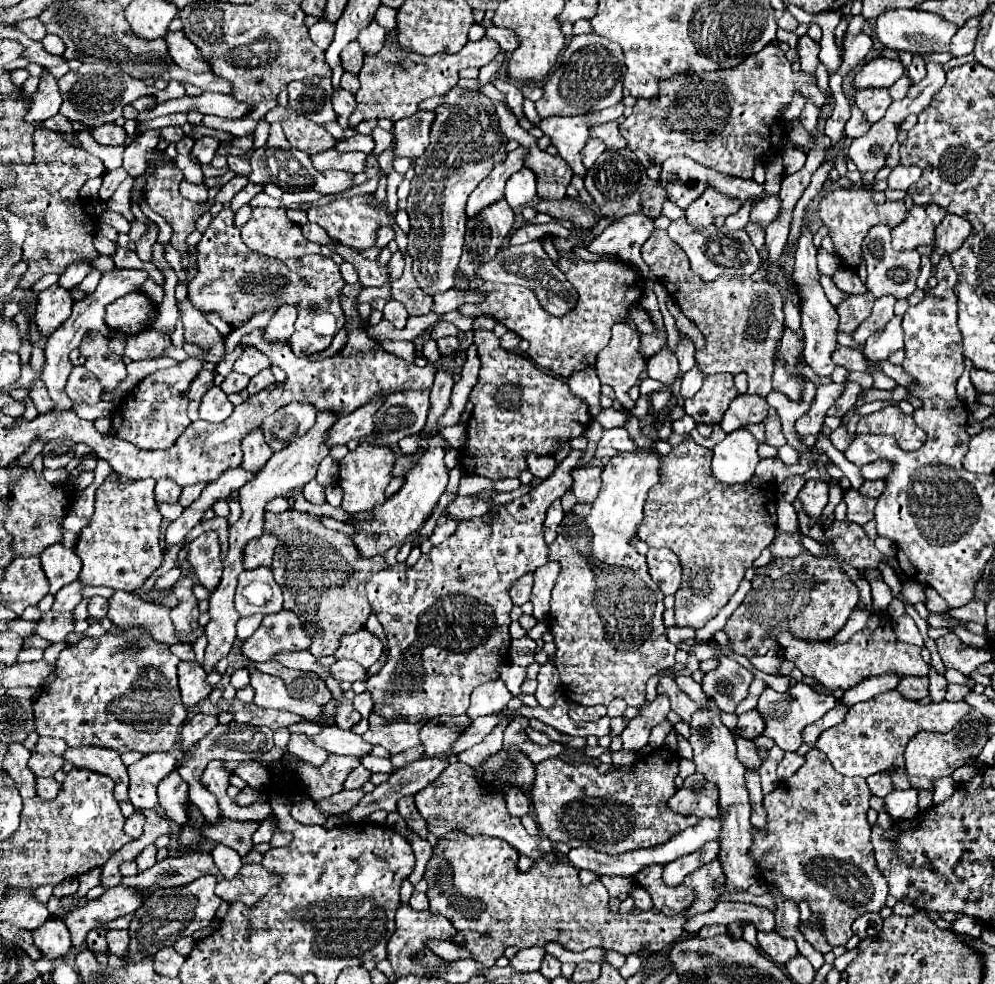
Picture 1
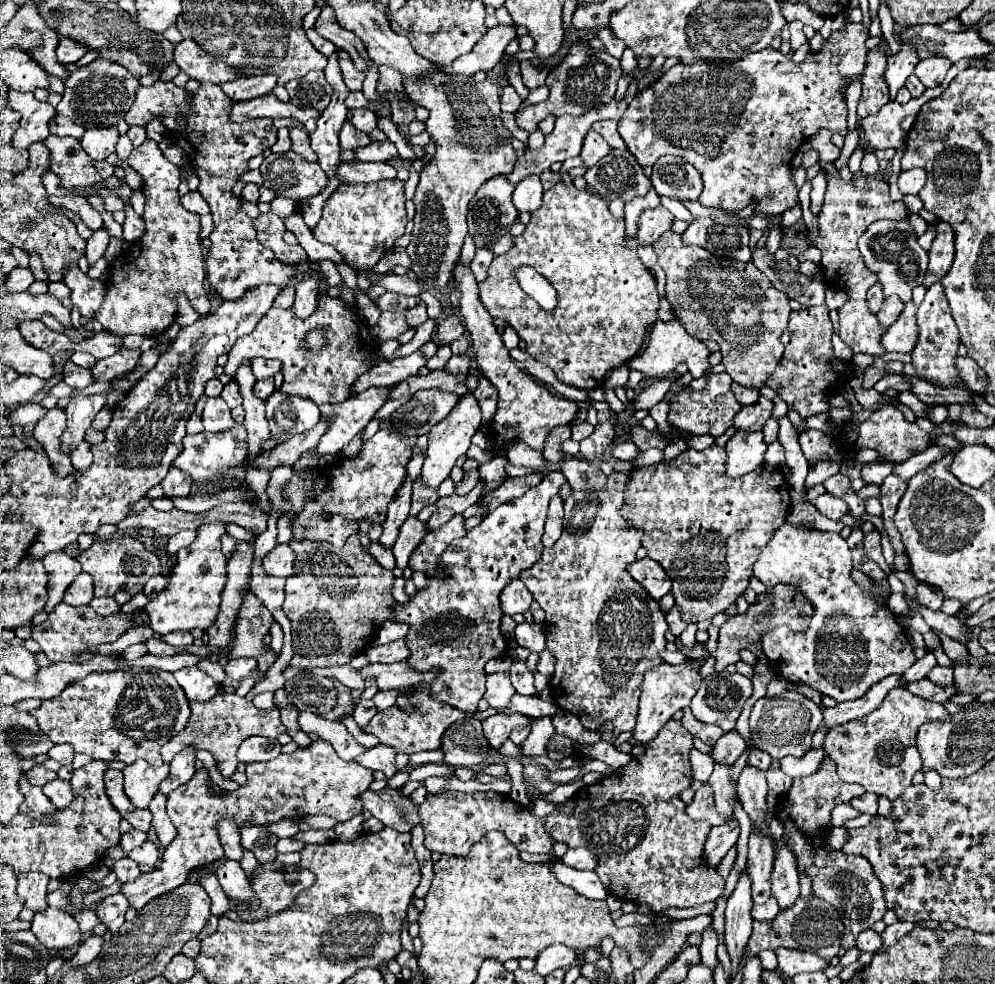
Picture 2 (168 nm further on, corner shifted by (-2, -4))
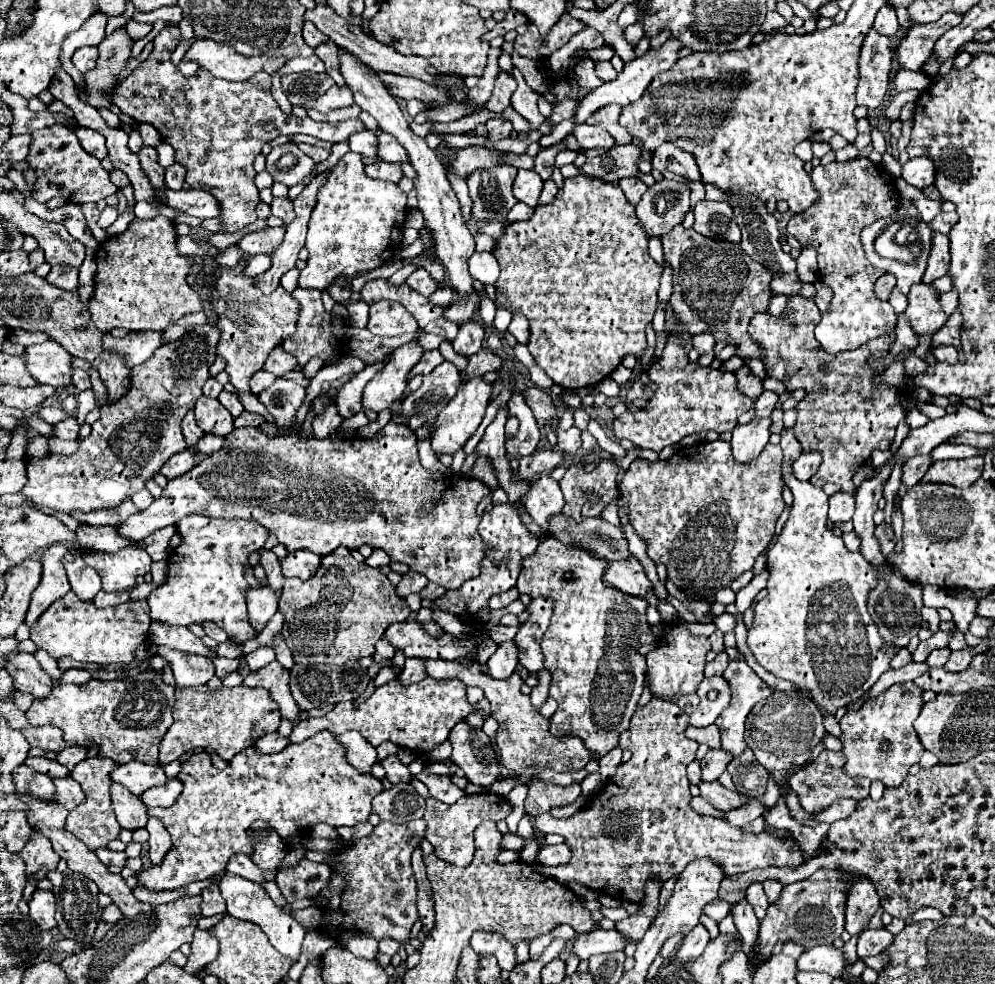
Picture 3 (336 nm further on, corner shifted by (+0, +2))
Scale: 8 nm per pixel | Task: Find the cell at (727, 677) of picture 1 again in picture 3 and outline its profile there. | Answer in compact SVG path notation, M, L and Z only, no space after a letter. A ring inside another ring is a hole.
M722 675L706 677L698 685L698 697L700 705L698 711L690 715L690 723L696 727L706 727L716 721L716 717L730 705L732 693L730 693L730 683Z

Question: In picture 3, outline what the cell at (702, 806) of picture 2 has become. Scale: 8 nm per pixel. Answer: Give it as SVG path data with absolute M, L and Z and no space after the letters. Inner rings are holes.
M702 781L700 785L700 797L704 797L708 803L712 803L718 811L730 811L730 809L736 809L742 805L740 801L740 795L736 791L730 791L726 789L720 781Z

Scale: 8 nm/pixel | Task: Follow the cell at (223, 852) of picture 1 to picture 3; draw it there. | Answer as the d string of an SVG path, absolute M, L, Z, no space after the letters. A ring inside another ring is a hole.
M224 873L222 879L220 879L220 893L222 897L226 899L226 905L228 905L228 913L234 915L236 919L244 919L244 921L252 921L256 925L262 927L262 931L268 935L270 943L286 957L298 961L298 955L300 955L300 947L302 947L302 941L306 937L306 931L304 927L294 919L290 917L288 913L282 913L270 899L270 895L258 885L258 883L250 883L248 879L242 879L240 875L234 875L234 873Z

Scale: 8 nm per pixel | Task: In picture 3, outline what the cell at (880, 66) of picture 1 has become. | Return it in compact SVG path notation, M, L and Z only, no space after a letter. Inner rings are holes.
M946 13L934 23L910 27L902 35L900 45L896 49L896 59L898 59L900 67L910 69L910 71L918 71L924 65L924 61L930 57L930 51L932 51L936 39L940 35L944 35L950 27L958 25L960 21L962 21L960 15Z

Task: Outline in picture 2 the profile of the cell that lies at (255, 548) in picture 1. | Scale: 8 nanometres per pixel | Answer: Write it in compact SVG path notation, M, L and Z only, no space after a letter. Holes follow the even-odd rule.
M276 545L264 557L262 565L264 565L268 575L274 575L274 577L292 577L292 575L296 575L294 561L296 561L296 553L288 545Z

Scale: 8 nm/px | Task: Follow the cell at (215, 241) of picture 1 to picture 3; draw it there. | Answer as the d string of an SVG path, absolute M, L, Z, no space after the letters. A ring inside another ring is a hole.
M166 25L154 39L154 51L150 57L118 85L114 105L136 121L154 125L162 139L176 149L176 161L188 171L186 183L194 189L204 189L218 199L220 221L226 233L242 231L256 221L254 207L260 197L254 185L256 171L252 163L264 143L288 133L306 133L330 143L340 143L354 131L364 129L360 119L318 123L310 117L298 119L296 115L284 115L270 95L270 75L266 73L258 73L240 83L216 79L202 69L198 69L194 77L184 77L170 61L170 53L178 43L178 25Z

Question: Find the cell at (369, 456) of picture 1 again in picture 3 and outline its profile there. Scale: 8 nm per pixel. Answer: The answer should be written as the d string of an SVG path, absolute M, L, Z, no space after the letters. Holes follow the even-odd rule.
M390 421L384 429L380 429L372 439L354 439L354 437L350 437L350 439L344 439L340 443L334 443L330 439L318 441L316 437L310 439L310 441L300 441L298 435L268 437L268 435L264 435L256 427L242 427L242 429L234 429L228 435L226 447L222 451L218 451L214 455L208 455L194 469L190 469L186 475L170 481L166 485L166 489L162 491L162 497L156 499L146 511L140 511L140 513L128 517L120 525L120 535L128 537L130 541L140 541L140 539L148 537L150 533L154 533L156 529L162 529L166 525L178 523L182 517L194 515L194 513L202 513L202 515L210 515L210 517L224 517L224 519L250 519L250 521L254 519L256 523L260 523L266 529L270 529L278 537L278 541L286 545L288 551L308 549L308 551L312 551L316 555L326 555L326 553L332 553L334 549L338 549L340 545L344 545L348 549L354 549L354 547L360 547L360 545L368 543L372 547L384 549L390 555L392 561L406 563L412 571L426 575L430 581L442 585L444 589L458 589L466 579L470 579L474 575L480 575L480 561L482 561L482 555L484 555L486 549L482 547L482 539L478 537L478 531L476 531L478 523L480 523L480 517L476 515L476 505L489 493L490 488L483 482L474 478L458 476L458 474L451 474L451 476L438 480L438 483L436 483L426 469L420 469L420 459L418 459L418 447L416 447L416 435L414 435L414 431L410 431L406 425L400 425L400 423L394 423L394 421Z

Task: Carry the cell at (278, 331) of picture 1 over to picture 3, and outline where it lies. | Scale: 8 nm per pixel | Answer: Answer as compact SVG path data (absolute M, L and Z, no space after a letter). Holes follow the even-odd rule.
M352 151L346 153L332 169L330 179L318 191L318 201L312 211L308 223L308 237L306 237L306 247L310 251L310 257L308 257L308 265L300 271L298 287L304 289L328 287L338 275L346 275L348 279L352 279L358 271L376 269L384 265L396 255L396 249L400 245L400 235L404 229L404 219L406 219L406 193L398 187L398 183L370 179L364 173L362 155L354 155Z

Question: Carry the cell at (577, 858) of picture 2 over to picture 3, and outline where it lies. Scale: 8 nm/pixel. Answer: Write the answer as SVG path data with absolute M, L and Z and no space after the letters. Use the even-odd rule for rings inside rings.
M540 845L538 861L548 867L564 865L572 859L572 849L568 845Z

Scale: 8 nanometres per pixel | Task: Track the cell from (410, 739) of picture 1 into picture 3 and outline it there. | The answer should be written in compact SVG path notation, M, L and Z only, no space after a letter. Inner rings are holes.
M426 677L420 683L412 683L410 687L402 687L396 679L388 681L386 685L378 687L368 701L364 701L360 707L354 707L352 701L338 703L328 715L318 719L304 719L298 727L294 727L292 735L288 737L290 743L300 743L314 733L326 729L334 735L340 735L344 731L358 731L362 737L368 739L370 745L378 747L382 741L392 741L400 747L408 747L416 753L426 753L446 741L450 729L466 718L474 710L483 711L483 719L491 716L490 703L483 698L475 705L468 703L466 699L466 685L458 679L430 679Z

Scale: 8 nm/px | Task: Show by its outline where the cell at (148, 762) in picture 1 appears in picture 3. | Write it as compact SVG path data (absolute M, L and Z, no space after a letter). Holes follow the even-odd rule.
M136 759L118 765L110 773L110 777L112 781L124 785L132 795L142 795L146 789L162 785L166 781L164 769L160 765L146 765Z

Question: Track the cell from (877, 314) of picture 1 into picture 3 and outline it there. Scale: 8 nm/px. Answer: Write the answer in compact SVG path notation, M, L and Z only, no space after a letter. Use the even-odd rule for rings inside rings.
M892 289L888 303L892 305L894 313L902 313L906 309L906 295L902 295L898 289Z

